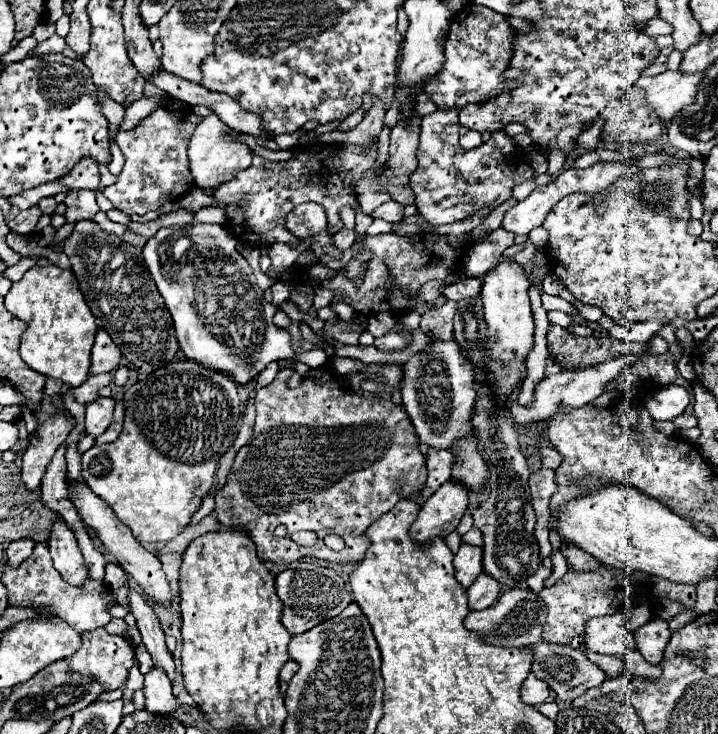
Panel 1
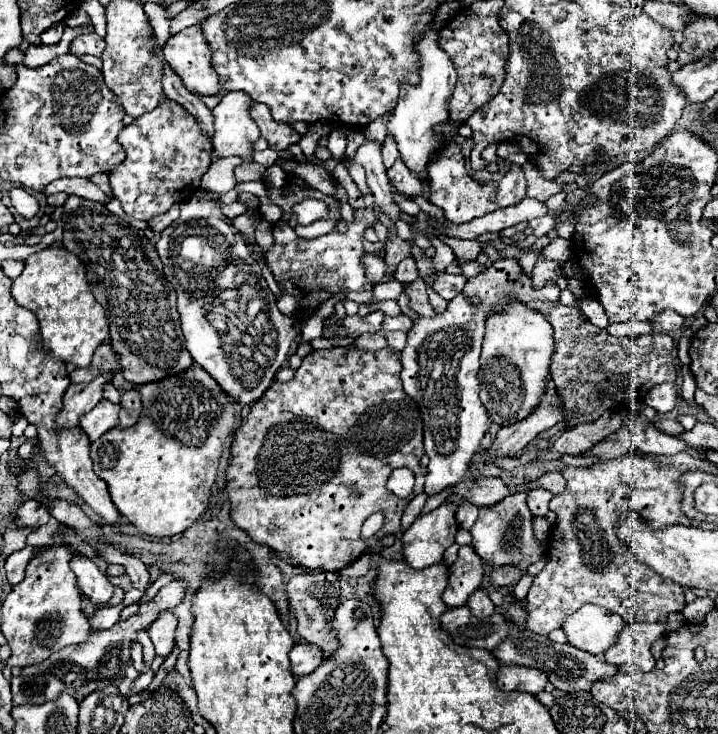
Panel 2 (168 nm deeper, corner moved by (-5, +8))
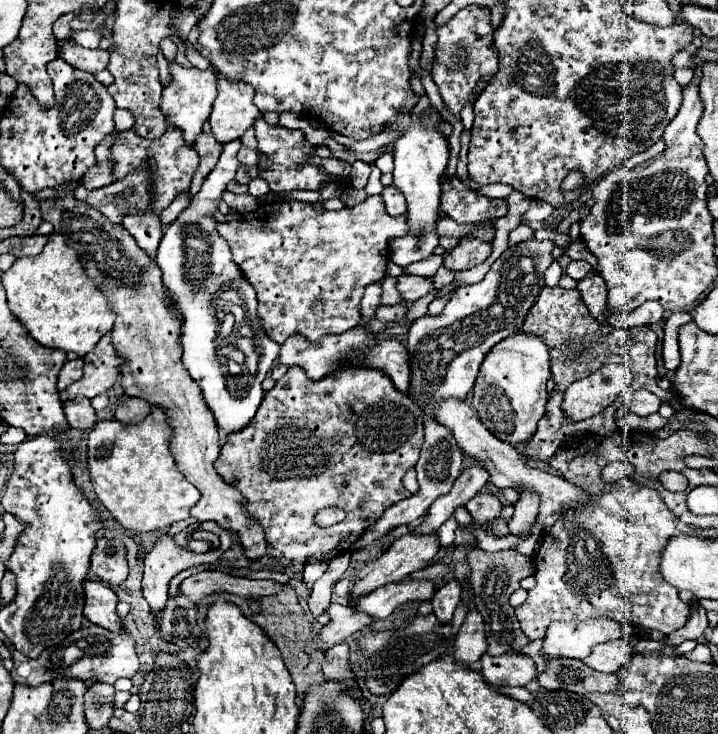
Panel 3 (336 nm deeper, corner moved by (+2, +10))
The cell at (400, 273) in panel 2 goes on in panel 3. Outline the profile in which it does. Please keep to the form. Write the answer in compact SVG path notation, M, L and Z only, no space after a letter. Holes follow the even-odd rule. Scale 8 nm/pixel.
M428 109L422 117L414 113L402 113L398 121L390 129L404 131L404 137L392 143L394 147L394 187L400 189L408 203L408 227L410 231L404 237L392 239L390 243L390 259L396 265L410 265L434 255L438 247L436 221L440 219L440 179L448 165L450 151L448 141L436 127L442 123L438 111Z

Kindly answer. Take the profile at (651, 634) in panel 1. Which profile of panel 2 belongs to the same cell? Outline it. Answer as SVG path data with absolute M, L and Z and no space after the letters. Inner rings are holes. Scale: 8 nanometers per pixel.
M635 623L625 625L617 645L605 651L603 659L613 665L637 665L641 671L651 671L655 667L655 657L651 655L651 645L663 637L667 631L665 623Z

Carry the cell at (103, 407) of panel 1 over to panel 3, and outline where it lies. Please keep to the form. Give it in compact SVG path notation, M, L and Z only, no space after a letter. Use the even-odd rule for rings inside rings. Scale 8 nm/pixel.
M72 397L64 401L64 415L72 429L92 429L96 423L96 411L90 405L88 397Z

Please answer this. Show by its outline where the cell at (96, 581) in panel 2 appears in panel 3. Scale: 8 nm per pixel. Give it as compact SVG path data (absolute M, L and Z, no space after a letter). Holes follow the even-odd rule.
M86 581L84 617L90 623L118 633L122 629L122 621L116 615L116 603L118 597L108 585L102 585L100 581Z

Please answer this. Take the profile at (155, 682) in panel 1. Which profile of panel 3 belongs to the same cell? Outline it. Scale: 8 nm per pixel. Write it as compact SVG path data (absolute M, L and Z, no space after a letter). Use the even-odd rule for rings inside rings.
M162 535L150 553L144 557L144 577L142 577L142 591L144 599L148 601L152 613L160 613L162 605L168 599L168 583L180 571L212 563L214 559L206 559L204 555L194 553L190 547L176 545L172 535Z

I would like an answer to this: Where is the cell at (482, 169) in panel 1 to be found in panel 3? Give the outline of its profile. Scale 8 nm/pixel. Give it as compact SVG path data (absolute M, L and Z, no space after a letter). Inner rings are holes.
M458 177L442 181L440 209L460 225L496 221L508 213L508 205L504 199L482 197L480 193L468 189Z

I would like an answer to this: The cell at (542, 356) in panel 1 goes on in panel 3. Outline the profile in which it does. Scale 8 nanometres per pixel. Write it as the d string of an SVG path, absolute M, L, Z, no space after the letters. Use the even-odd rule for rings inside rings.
M522 223L522 225L518 225L516 229L510 231L510 235L508 235L508 243L510 243L510 245L516 245L518 241L528 241L530 237L534 237L534 229L532 229L530 225Z

